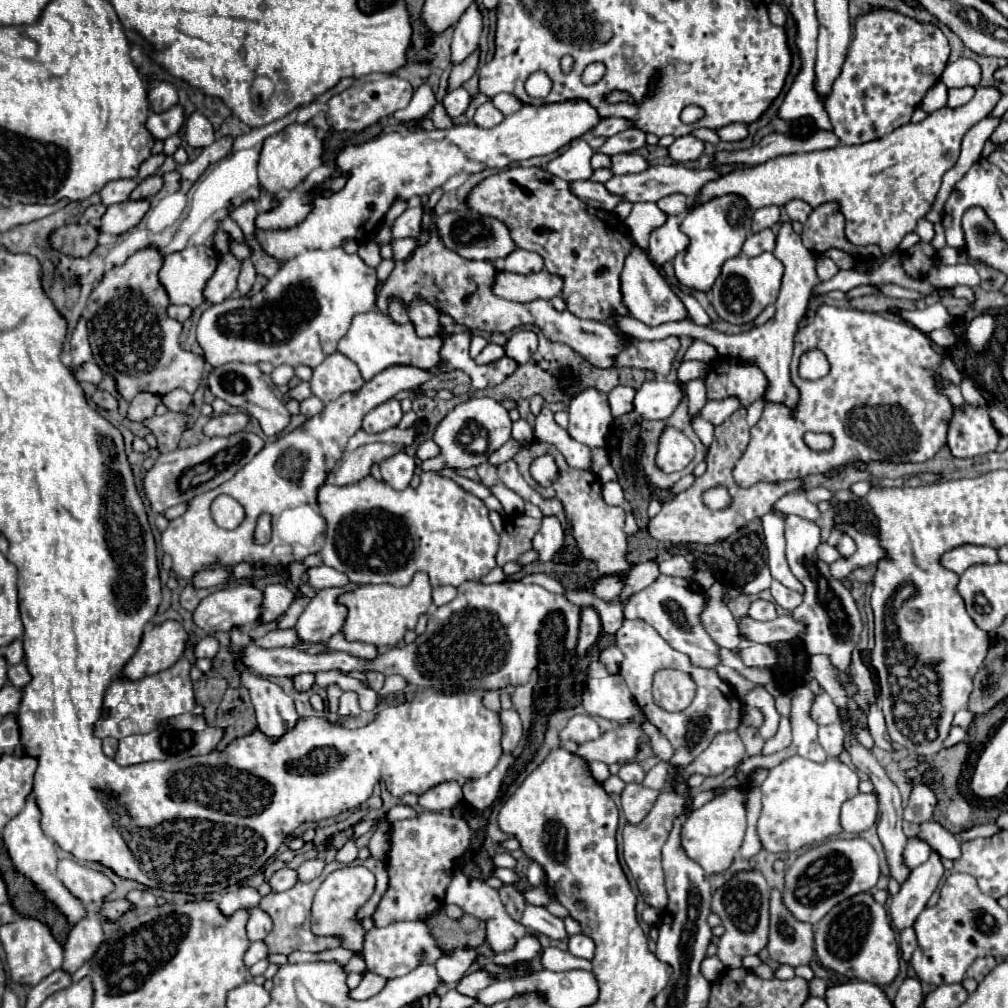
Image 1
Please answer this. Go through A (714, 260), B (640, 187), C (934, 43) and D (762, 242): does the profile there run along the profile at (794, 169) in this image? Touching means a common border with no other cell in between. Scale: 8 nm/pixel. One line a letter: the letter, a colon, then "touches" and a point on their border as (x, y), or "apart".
A: touches (726, 194)
B: touches (705, 184)
C: touches (876, 138)
D: apart

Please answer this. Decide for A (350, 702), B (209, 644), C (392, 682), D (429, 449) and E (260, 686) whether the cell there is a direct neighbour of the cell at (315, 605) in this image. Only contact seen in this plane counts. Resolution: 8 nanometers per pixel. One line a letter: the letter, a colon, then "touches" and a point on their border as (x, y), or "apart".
A: apart
B: apart
C: apart
D: apart
E: apart

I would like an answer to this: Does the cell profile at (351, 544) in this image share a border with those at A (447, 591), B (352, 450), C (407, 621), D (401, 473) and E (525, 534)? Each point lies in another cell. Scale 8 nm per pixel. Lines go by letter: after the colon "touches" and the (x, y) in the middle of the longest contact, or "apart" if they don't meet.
A: touches (446, 584)
B: touches (347, 484)
C: touches (381, 583)
D: touches (395, 488)
E: touches (498, 549)

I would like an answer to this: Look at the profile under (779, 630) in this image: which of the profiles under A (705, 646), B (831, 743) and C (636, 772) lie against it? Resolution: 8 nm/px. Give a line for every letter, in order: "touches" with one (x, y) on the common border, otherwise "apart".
A: apart
B: apart
C: apart

